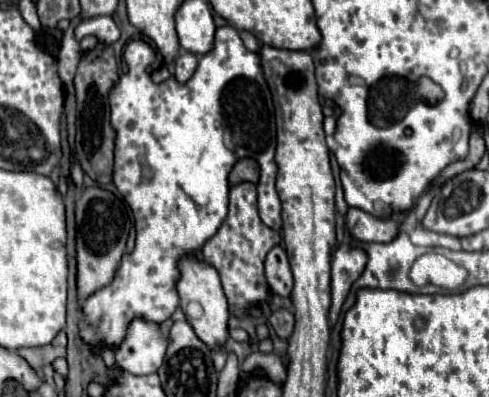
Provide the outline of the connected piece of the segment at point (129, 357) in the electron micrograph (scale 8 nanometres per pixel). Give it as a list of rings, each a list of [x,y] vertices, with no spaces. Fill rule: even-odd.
[[[135,320],[127,330],[127,338],[115,352],[117,364],[131,374],[153,374],[163,362],[167,338],[161,334],[159,324]]]

